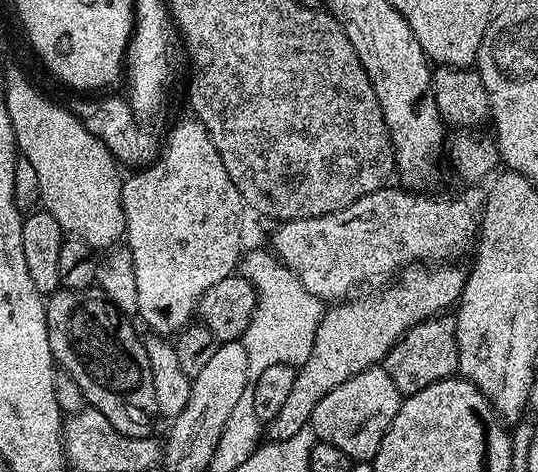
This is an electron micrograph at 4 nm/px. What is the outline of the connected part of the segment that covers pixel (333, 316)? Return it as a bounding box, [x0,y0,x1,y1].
[267,264,466,442]

